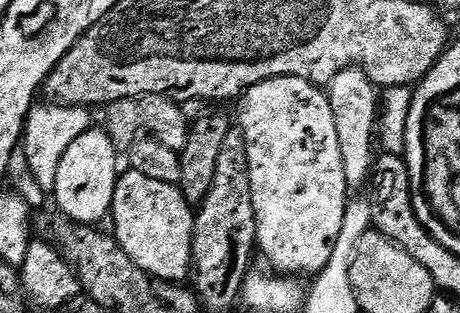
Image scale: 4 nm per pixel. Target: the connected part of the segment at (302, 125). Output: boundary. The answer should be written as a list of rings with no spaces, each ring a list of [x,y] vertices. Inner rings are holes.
[[[280,77],[250,87],[241,103],[238,119],[248,149],[257,250],[275,272],[291,277],[318,275],[332,258],[348,202],[329,94],[300,77]]]

